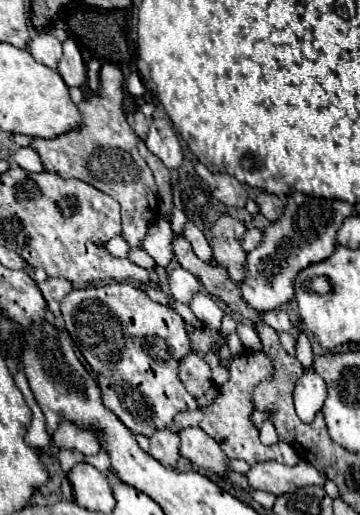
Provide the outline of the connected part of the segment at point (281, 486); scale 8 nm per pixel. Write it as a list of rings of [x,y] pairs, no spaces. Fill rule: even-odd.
[[[276,461],[256,463],[246,473],[250,487],[262,489],[274,495],[294,491],[304,485],[324,485],[326,475],[316,471],[310,463],[300,461],[296,467],[286,467]]]

